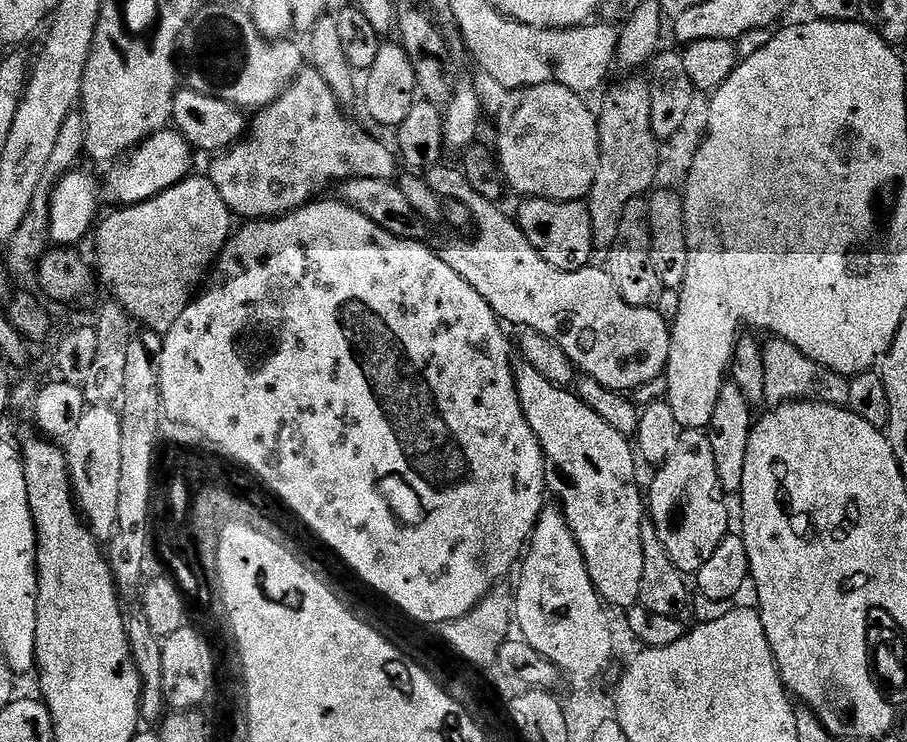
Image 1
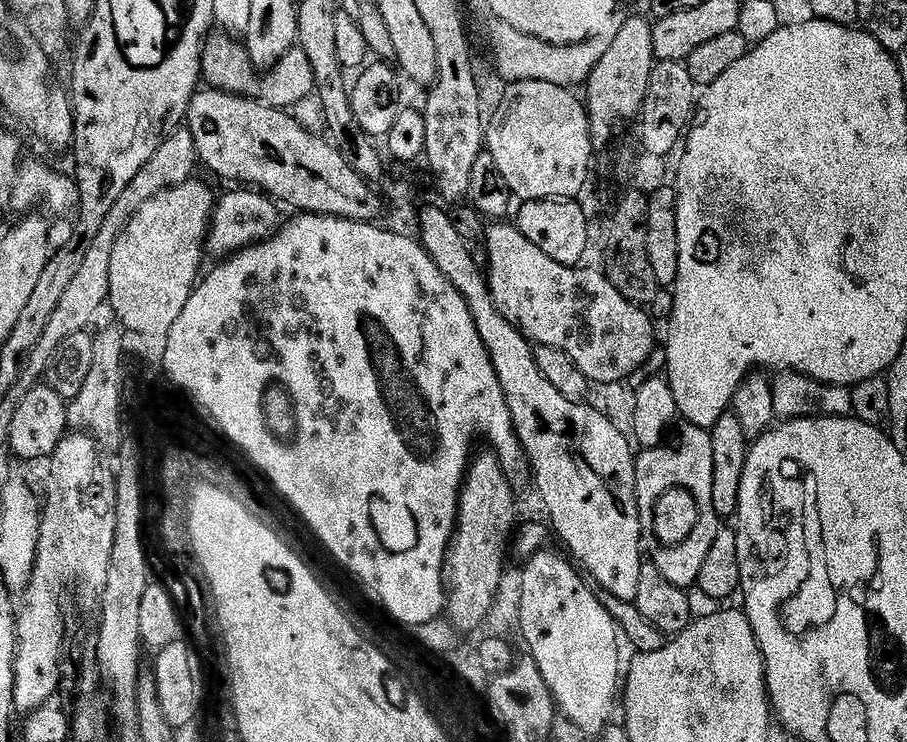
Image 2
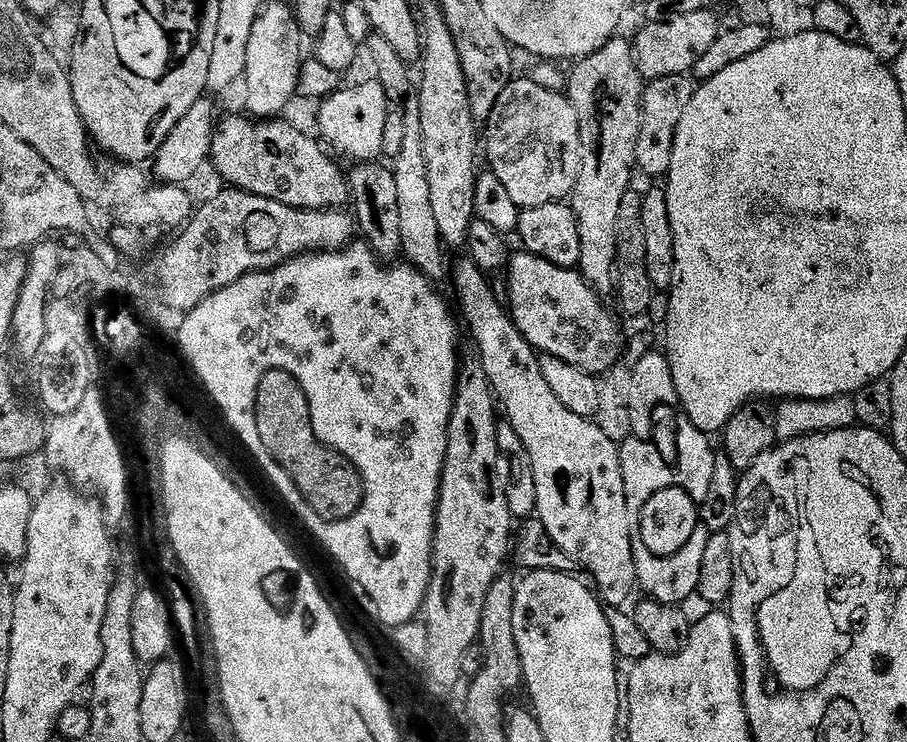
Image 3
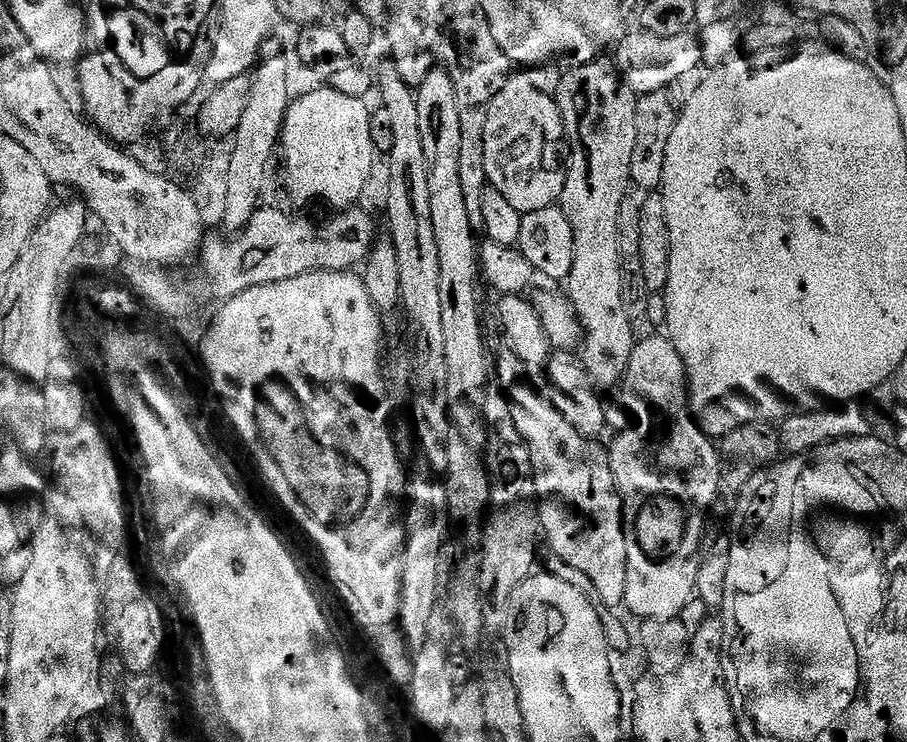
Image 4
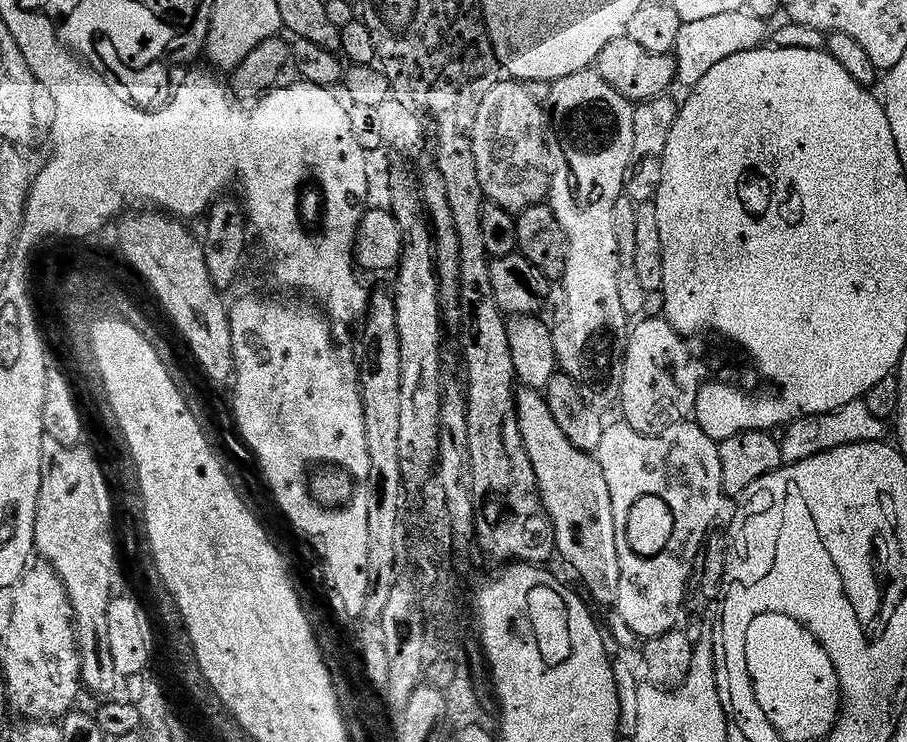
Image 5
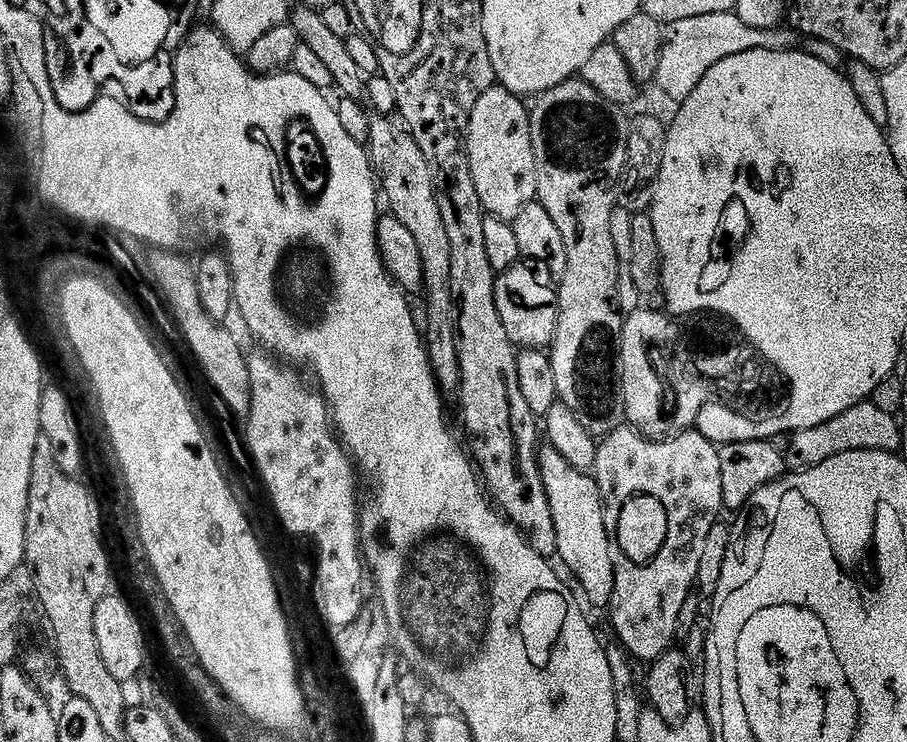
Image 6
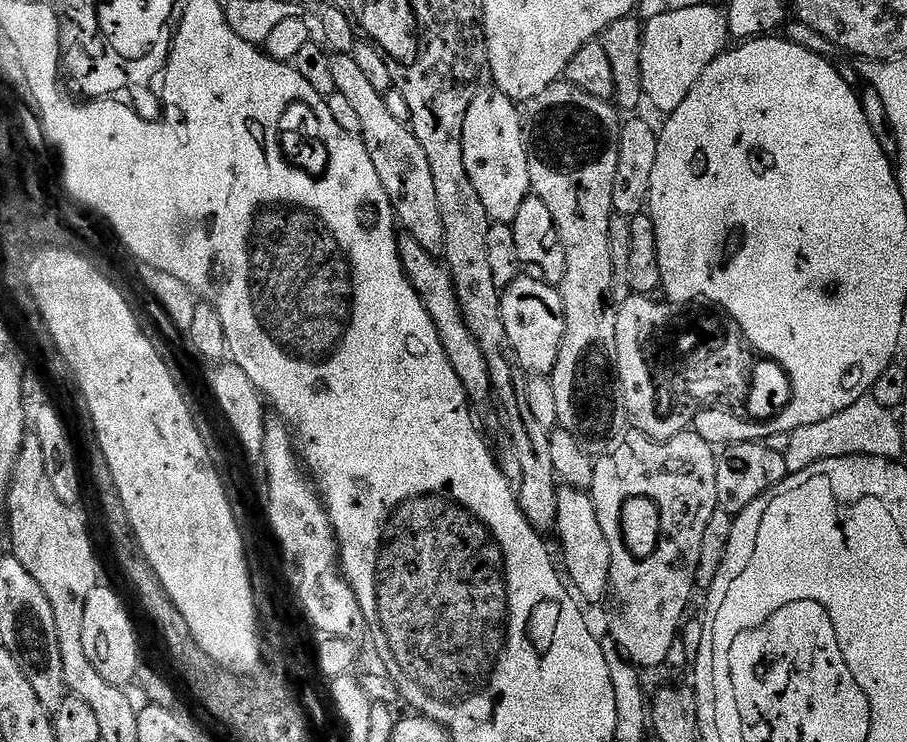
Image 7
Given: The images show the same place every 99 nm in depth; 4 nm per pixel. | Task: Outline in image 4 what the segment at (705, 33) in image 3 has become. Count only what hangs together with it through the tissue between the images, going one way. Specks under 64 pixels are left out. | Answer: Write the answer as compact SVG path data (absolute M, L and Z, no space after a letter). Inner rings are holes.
M643 30L625 31L615 45L614 63L620 71L620 79L632 87L637 94L663 92L671 89L671 84L688 76L696 67L701 67L702 50L700 41L691 31L674 34L674 38L662 38ZM628 32L628 33L627 33ZM620 44L620 45L619 45Z

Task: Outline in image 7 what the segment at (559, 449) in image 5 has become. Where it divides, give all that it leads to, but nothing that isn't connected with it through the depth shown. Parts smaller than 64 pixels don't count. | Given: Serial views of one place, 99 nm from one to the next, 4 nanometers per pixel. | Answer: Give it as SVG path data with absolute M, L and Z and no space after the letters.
M567 486L559 489L556 497L555 535L560 535L560 548L564 551L564 568L568 571L567 579L572 579L571 587L575 595L585 605L600 604L610 596L610 542L606 542L606 534L602 534L602 526L598 526L598 514L594 510L594 502L587 491Z

